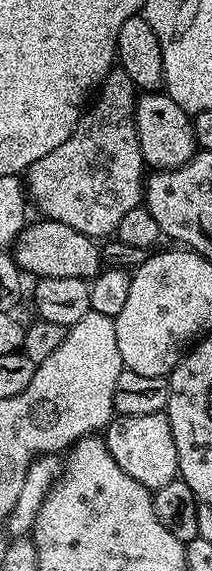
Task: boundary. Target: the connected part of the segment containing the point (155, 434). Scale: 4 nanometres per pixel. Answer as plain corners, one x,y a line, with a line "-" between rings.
150,413
142,417
116,415
106,428
106,442
110,457
143,487
155,489
177,478
180,469
178,449
174,445
174,433
170,433
167,414

